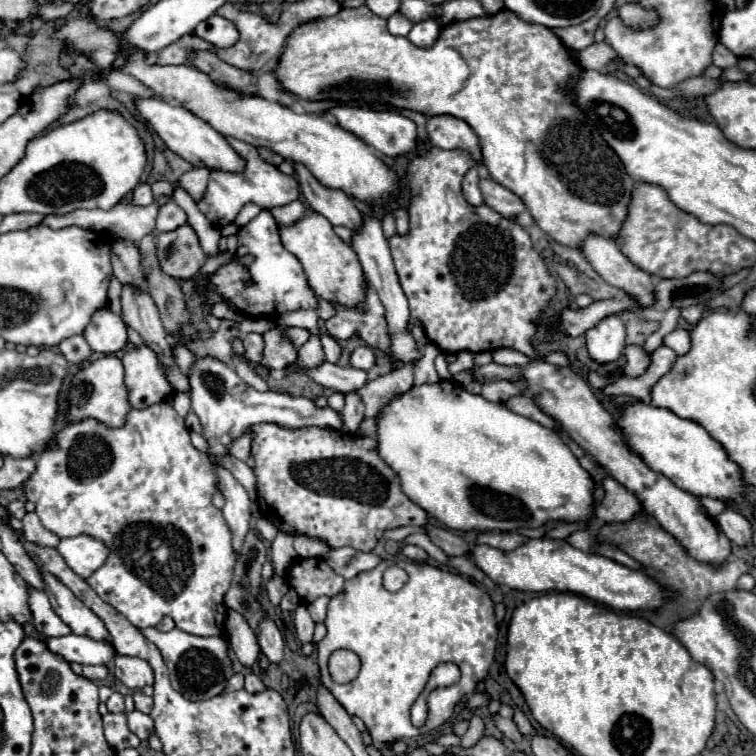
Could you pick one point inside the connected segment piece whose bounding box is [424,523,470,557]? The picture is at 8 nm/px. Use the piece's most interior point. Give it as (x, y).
(451, 544)

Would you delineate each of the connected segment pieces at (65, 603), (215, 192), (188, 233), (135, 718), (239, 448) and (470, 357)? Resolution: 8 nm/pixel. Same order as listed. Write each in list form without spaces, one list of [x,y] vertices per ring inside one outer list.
[[[42,573],[44,575],[44,591],[52,603],[52,609],[56,611],[56,615],[72,629],[72,633],[76,635],[86,635],[94,641],[106,641],[112,643],[112,637],[104,625],[104,621],[100,621],[100,617],[96,617],[96,613],[92,613],[92,609],[88,609],[66,585],[62,585],[56,577],[52,577],[50,573]]]
[[[228,137],[226,141],[244,159],[244,171],[242,173],[226,173],[226,171],[210,173],[208,187],[206,187],[204,195],[200,197],[200,201],[196,205],[204,213],[204,217],[212,221],[212,225],[224,227],[224,225],[232,223],[246,203],[256,203],[256,205],[260,205],[264,209],[272,209],[272,207],[288,205],[290,201],[298,199],[300,187],[298,187],[298,181],[294,177],[284,175],[282,171],[278,171],[278,167],[266,163],[260,157],[260,153],[258,153],[258,149],[254,145],[248,145],[248,143],[232,139],[232,137]]]
[[[190,225],[160,233],[156,255],[160,269],[172,279],[190,279],[200,271],[206,259],[206,253],[202,251],[198,237]]]
[[[138,709],[126,713],[126,723],[128,723],[128,729],[138,735],[140,739],[148,739],[150,733],[154,731],[154,721],[150,715],[144,715],[140,713]]]
[[[252,432],[243,434],[230,446],[230,453],[233,456],[241,458],[243,461],[247,461],[250,455],[251,443],[254,434]]]
[[[462,351],[456,354],[456,360],[449,364],[449,371],[452,376],[455,376],[463,370],[471,369],[474,365],[474,353],[469,351]]]

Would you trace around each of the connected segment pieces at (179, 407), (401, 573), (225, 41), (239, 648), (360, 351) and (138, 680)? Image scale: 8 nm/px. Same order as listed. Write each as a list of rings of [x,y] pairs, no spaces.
[[[176,393],[174,395],[174,409],[184,417],[190,411],[190,395],[188,393]]]
[[[394,566],[394,571],[387,571],[383,575],[383,585],[391,592],[401,589],[408,580],[408,574],[404,569]]]
[[[212,15],[210,19],[202,21],[196,29],[194,29],[194,35],[202,37],[204,41],[212,43],[214,47],[218,49],[226,49],[226,47],[232,47],[238,43],[240,39],[240,33],[236,29],[236,25],[230,21],[230,19],[224,19],[220,15]]]
[[[228,611],[226,637],[236,661],[240,661],[244,667],[252,667],[256,663],[260,647],[256,637],[252,637],[252,629],[248,629],[248,623],[244,621],[244,617],[240,617],[240,613]]]
[[[366,345],[356,347],[356,349],[352,351],[352,355],[350,355],[350,365],[352,365],[354,369],[364,369],[364,371],[368,371],[368,369],[374,365],[374,353],[372,353],[372,349],[366,347]]]
[[[116,655],[116,669],[114,675],[130,689],[142,689],[154,683],[152,667],[138,657],[122,657]]]

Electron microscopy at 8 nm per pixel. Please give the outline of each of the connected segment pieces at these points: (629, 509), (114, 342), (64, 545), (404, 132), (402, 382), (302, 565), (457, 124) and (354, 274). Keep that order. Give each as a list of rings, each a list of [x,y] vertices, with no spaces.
[[[606,475],[600,483],[604,487],[604,499],[590,517],[588,529],[600,529],[612,521],[630,521],[638,511],[642,511],[640,501],[618,481]]]
[[[104,307],[92,313],[90,323],[84,329],[84,339],[88,341],[92,351],[110,355],[126,345],[128,335],[122,317],[110,313],[110,309]]]
[[[84,533],[60,539],[56,551],[64,557],[68,567],[82,579],[88,579],[96,569],[100,569],[110,555],[110,549],[100,539]]]
[[[338,105],[330,109],[330,113],[336,117],[338,125],[356,137],[360,137],[366,145],[374,147],[378,153],[386,157],[398,157],[406,155],[416,147],[416,125],[408,117],[396,113],[396,111],[372,111],[368,107],[350,107],[350,105]]]
[[[412,365],[394,369],[392,373],[378,377],[374,381],[368,381],[364,387],[354,391],[362,397],[362,401],[366,405],[366,419],[376,415],[380,411],[380,407],[384,407],[392,395],[404,393],[406,389],[412,387],[412,371],[410,369],[412,369]]]
[[[318,557],[296,559],[286,573],[286,581],[298,593],[302,603],[312,603],[322,595],[334,597],[344,585],[344,577]]]
[[[438,115],[438,117],[428,117],[426,129],[428,129],[428,137],[432,145],[446,149],[446,151],[454,151],[454,149],[468,151],[470,159],[476,165],[482,163],[478,137],[466,121],[460,121],[450,115]]]
[[[308,213],[294,225],[280,227],[280,239],[282,245],[302,263],[308,285],[316,295],[330,303],[342,303],[348,307],[358,305],[364,299],[364,273],[360,261],[352,247],[332,231],[332,225],[326,217],[320,213]]]

